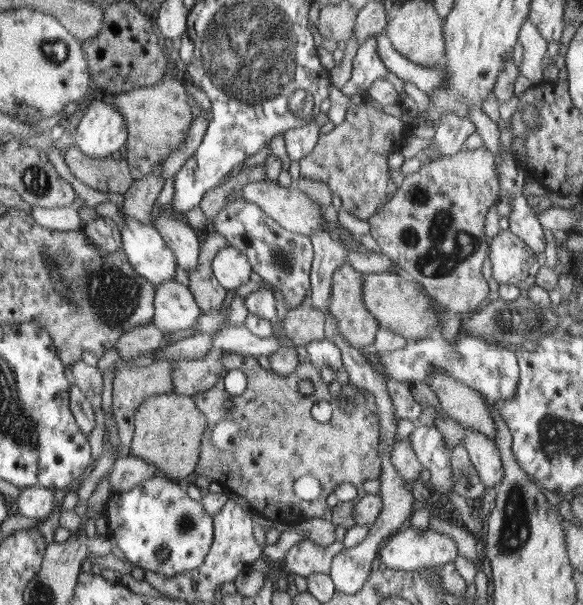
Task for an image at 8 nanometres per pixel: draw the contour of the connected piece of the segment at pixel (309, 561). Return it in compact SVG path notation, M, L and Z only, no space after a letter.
M304 539L294 544L285 554L281 570L283 573L302 575L306 578L312 573L328 574L331 570L332 558L344 548L342 542L338 540L323 547Z

